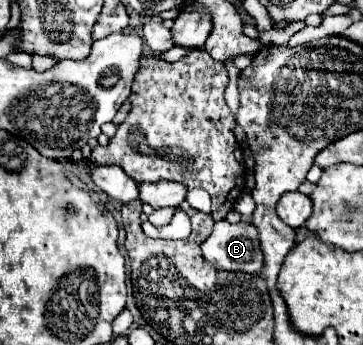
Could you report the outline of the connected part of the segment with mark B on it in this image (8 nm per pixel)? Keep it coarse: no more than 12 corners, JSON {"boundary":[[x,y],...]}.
{"boundary":[[220,220],[202,242],[202,258],[220,270],[262,268],[250,222]]}

